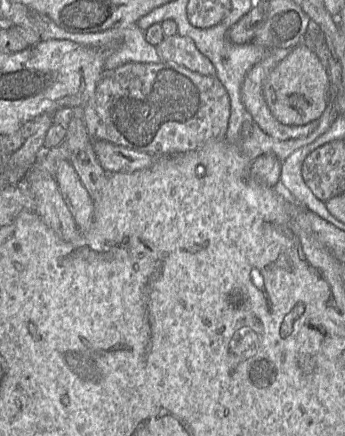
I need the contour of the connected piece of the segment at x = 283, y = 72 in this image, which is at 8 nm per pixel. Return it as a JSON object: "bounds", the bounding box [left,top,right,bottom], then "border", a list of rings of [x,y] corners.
{"bounds":[263,42,329,125],"border":[[[300,42],[271,70],[263,95],[272,115],[285,125],[304,125],[321,117],[329,101],[328,72],[315,52]]]}

